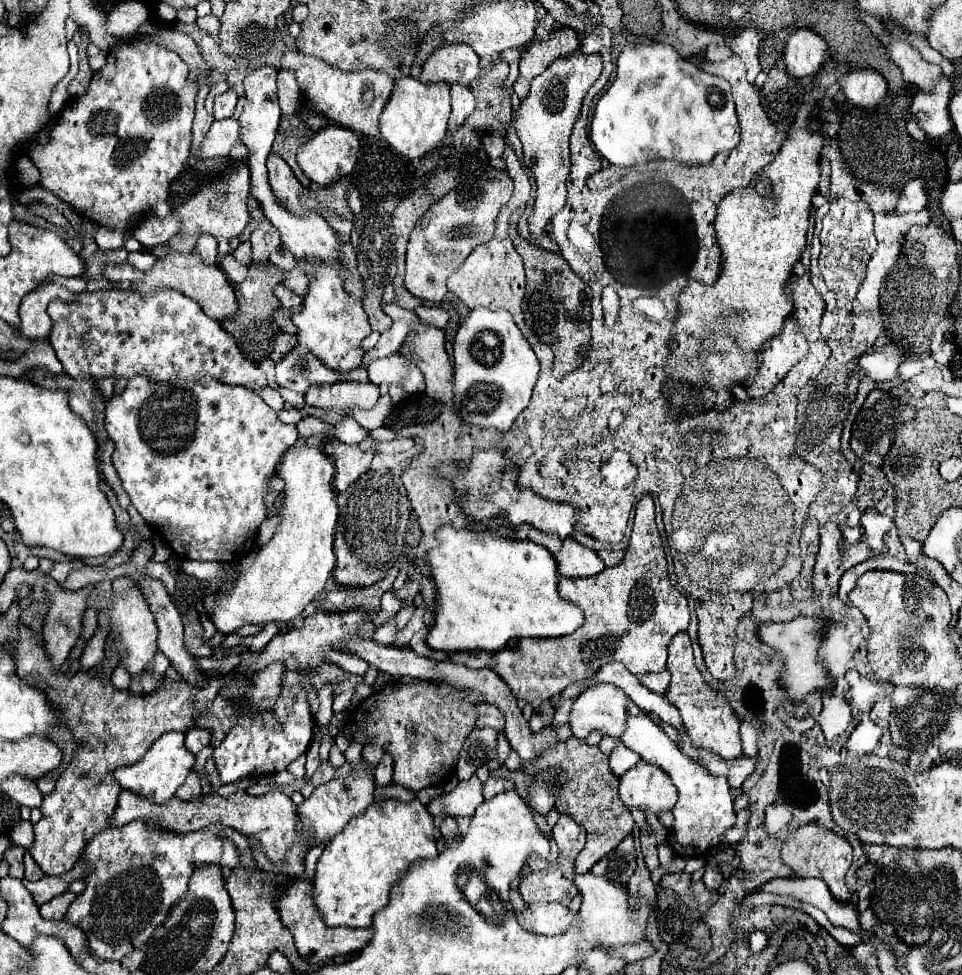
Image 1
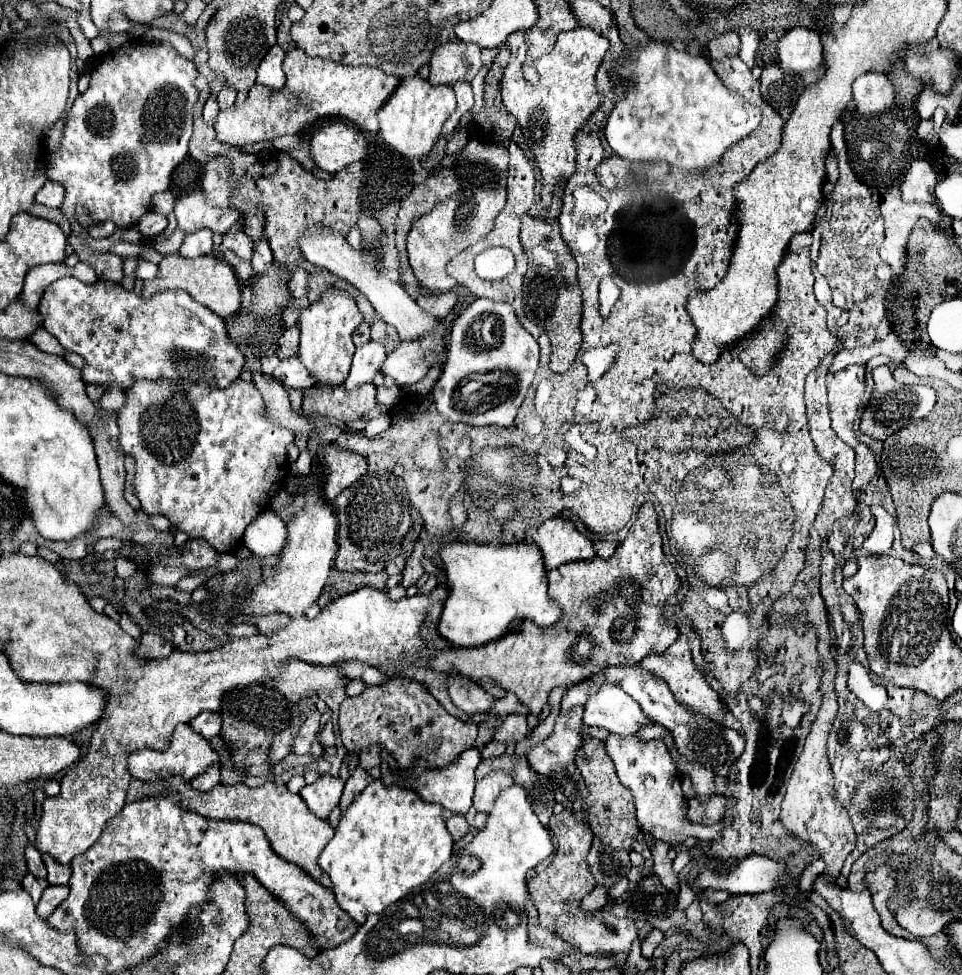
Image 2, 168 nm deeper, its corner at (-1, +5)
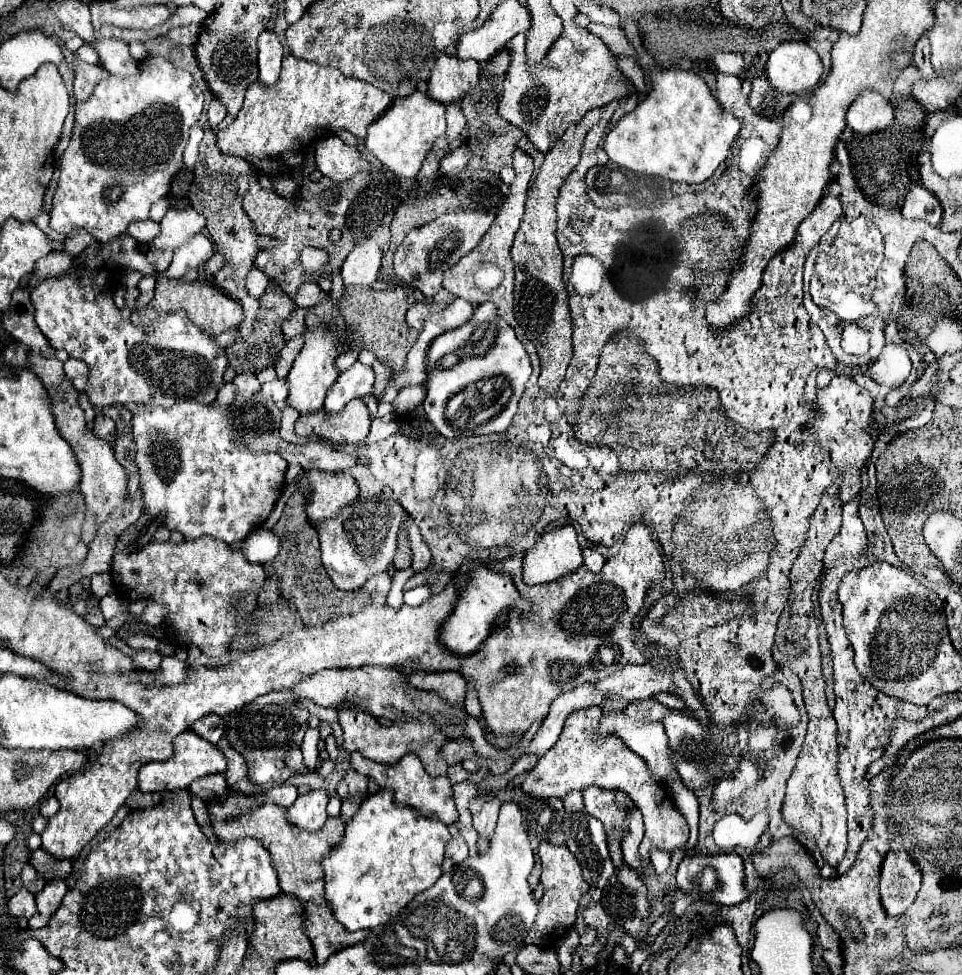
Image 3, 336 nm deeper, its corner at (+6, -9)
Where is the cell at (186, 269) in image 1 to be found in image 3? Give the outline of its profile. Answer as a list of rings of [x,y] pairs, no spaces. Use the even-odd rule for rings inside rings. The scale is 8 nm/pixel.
[[[158,276],[154,300],[150,302],[150,306],[160,314],[184,310],[188,314],[188,318],[196,326],[200,326],[204,332],[208,332],[210,336],[218,336],[230,328],[236,328],[242,322],[242,306],[236,300],[232,300],[228,294],[224,294],[220,288],[200,282],[200,280],[182,282],[182,280],[170,280],[166,276]]]

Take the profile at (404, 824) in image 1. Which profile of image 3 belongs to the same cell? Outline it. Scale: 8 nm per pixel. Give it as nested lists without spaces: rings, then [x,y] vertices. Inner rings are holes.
[[[380,790],[362,800],[358,812],[346,822],[344,836],[322,860],[322,872],[326,880],[326,900],[334,912],[334,918],[350,932],[374,928],[386,924],[398,910],[402,910],[416,894],[430,888],[442,874],[444,846],[450,838],[448,826],[434,818],[424,818],[418,810],[396,804],[390,790]]]

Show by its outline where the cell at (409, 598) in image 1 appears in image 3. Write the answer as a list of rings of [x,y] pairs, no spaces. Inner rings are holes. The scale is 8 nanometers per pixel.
[[[410,516],[404,518],[404,524],[408,528],[408,538],[410,538],[410,548],[412,548],[412,568],[414,568],[414,574],[420,574],[424,572],[428,566],[430,566],[430,548],[428,544],[422,540],[420,536],[420,530],[418,526],[412,522]]]

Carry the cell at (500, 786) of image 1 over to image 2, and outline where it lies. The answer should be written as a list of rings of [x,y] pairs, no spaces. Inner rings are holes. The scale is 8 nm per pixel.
[[[495,770],[491,774],[487,774],[485,778],[477,780],[475,786],[475,796],[473,796],[473,806],[479,812],[489,812],[493,808],[493,802],[497,800],[497,796],[501,794],[501,790],[513,786],[513,778],[501,770]]]

